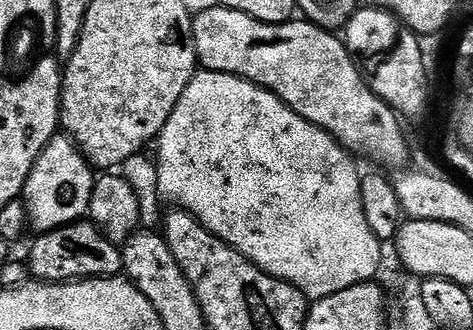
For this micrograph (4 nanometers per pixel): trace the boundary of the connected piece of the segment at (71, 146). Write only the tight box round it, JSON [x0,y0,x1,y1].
[22,135,96,234]

